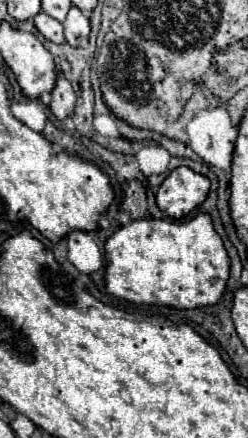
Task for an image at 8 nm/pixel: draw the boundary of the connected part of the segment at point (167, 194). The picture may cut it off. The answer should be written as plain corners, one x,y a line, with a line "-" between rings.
180,166
168,174
156,194
158,208
170,218
184,218
196,210
210,188
210,180
188,166

